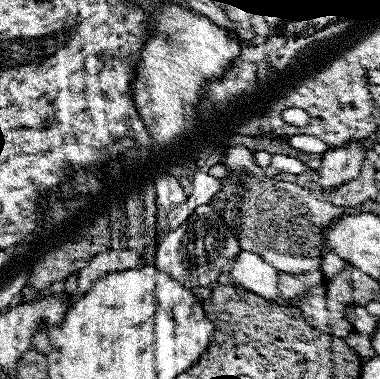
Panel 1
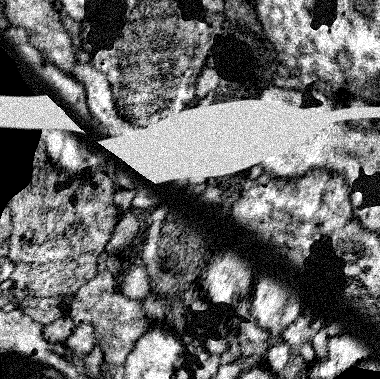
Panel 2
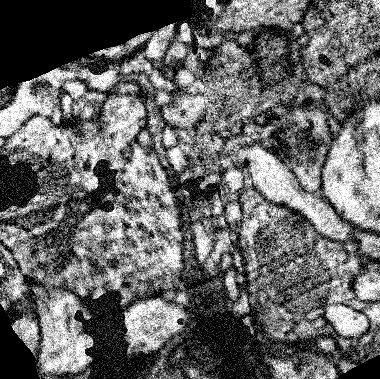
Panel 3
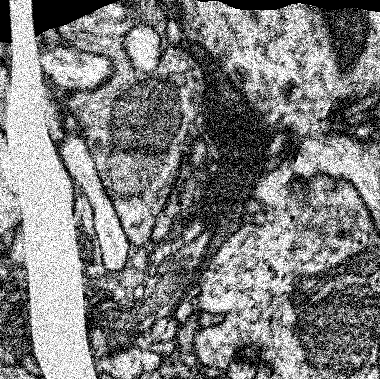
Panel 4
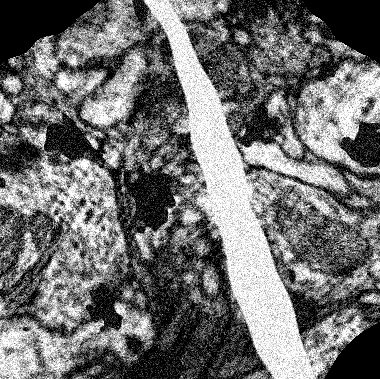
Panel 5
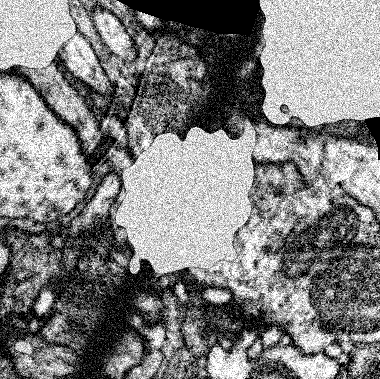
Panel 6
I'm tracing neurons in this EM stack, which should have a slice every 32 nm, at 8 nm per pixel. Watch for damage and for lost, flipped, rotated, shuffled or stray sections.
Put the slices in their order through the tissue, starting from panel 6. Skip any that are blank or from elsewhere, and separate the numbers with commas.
6, 5, 4, 3, 2, 1

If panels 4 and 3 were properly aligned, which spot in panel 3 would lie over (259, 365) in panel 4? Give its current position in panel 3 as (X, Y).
(76, 125)

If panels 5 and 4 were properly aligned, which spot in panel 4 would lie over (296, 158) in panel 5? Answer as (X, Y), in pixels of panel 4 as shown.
(88, 196)

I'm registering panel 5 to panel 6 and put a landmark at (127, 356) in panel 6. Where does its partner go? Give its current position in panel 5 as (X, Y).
(69, 47)

